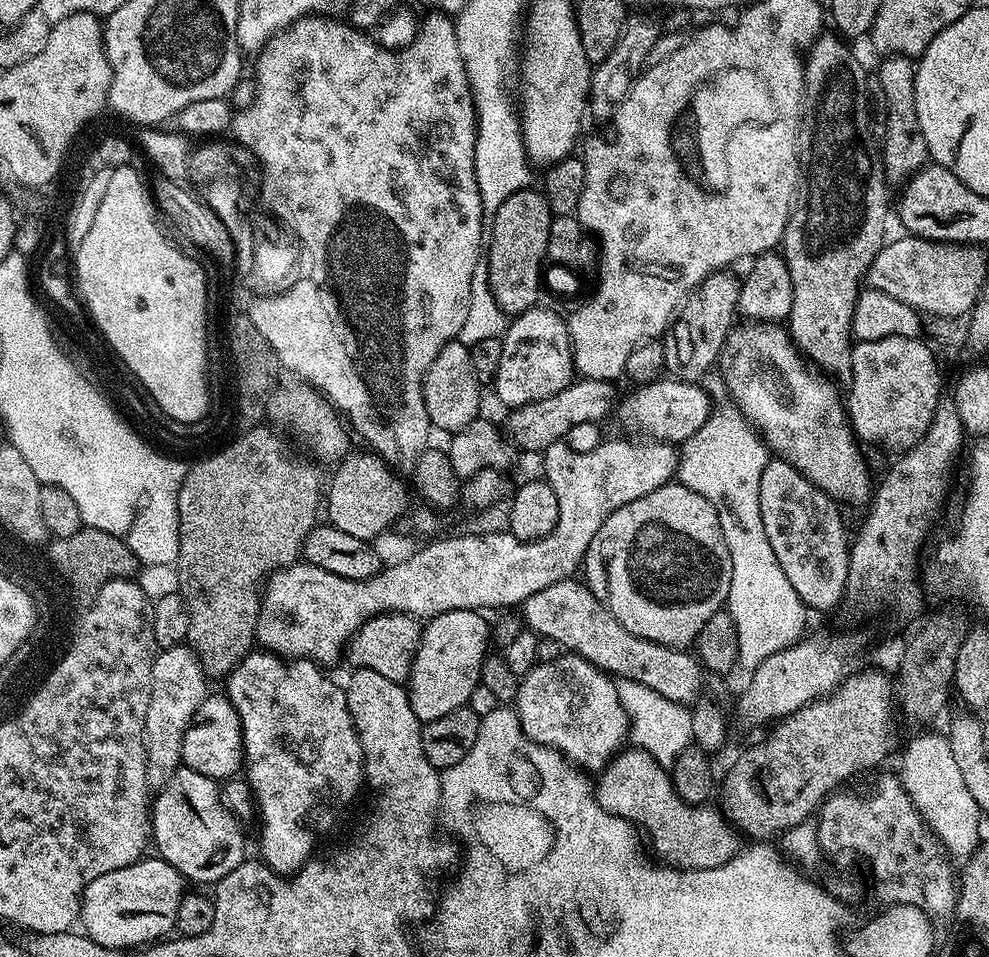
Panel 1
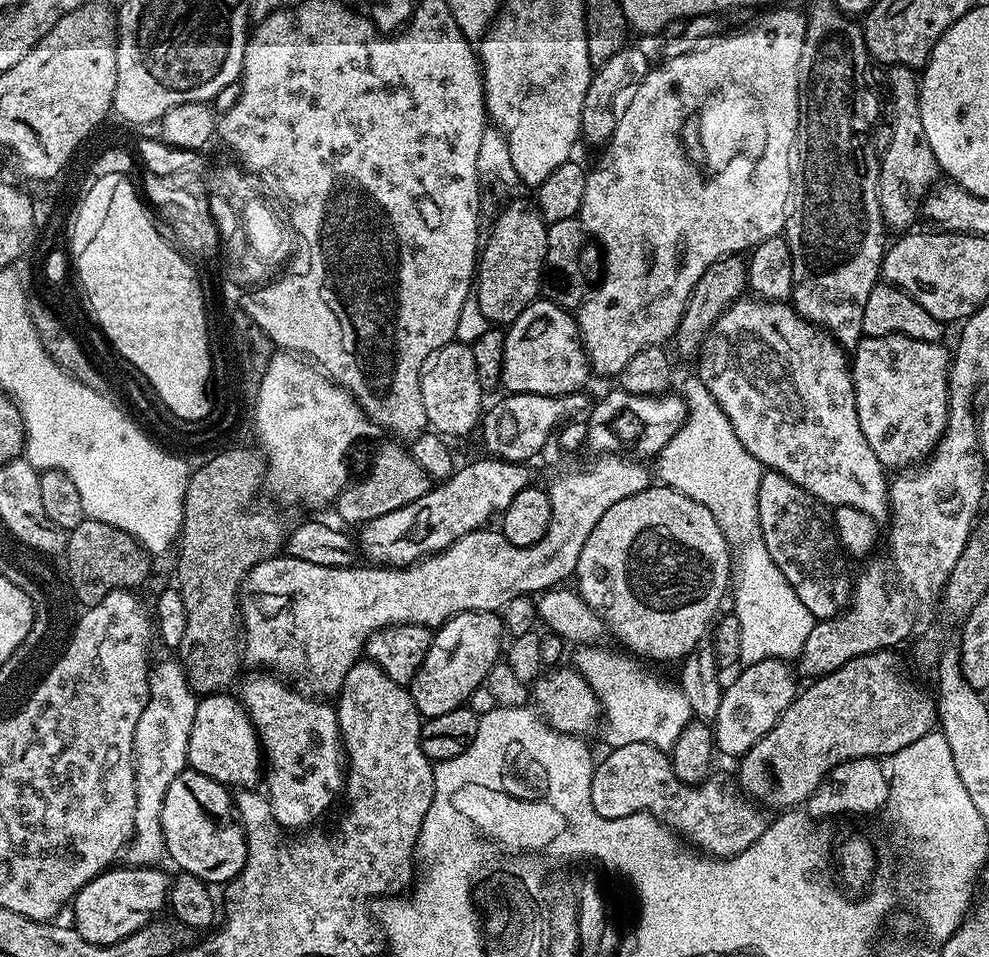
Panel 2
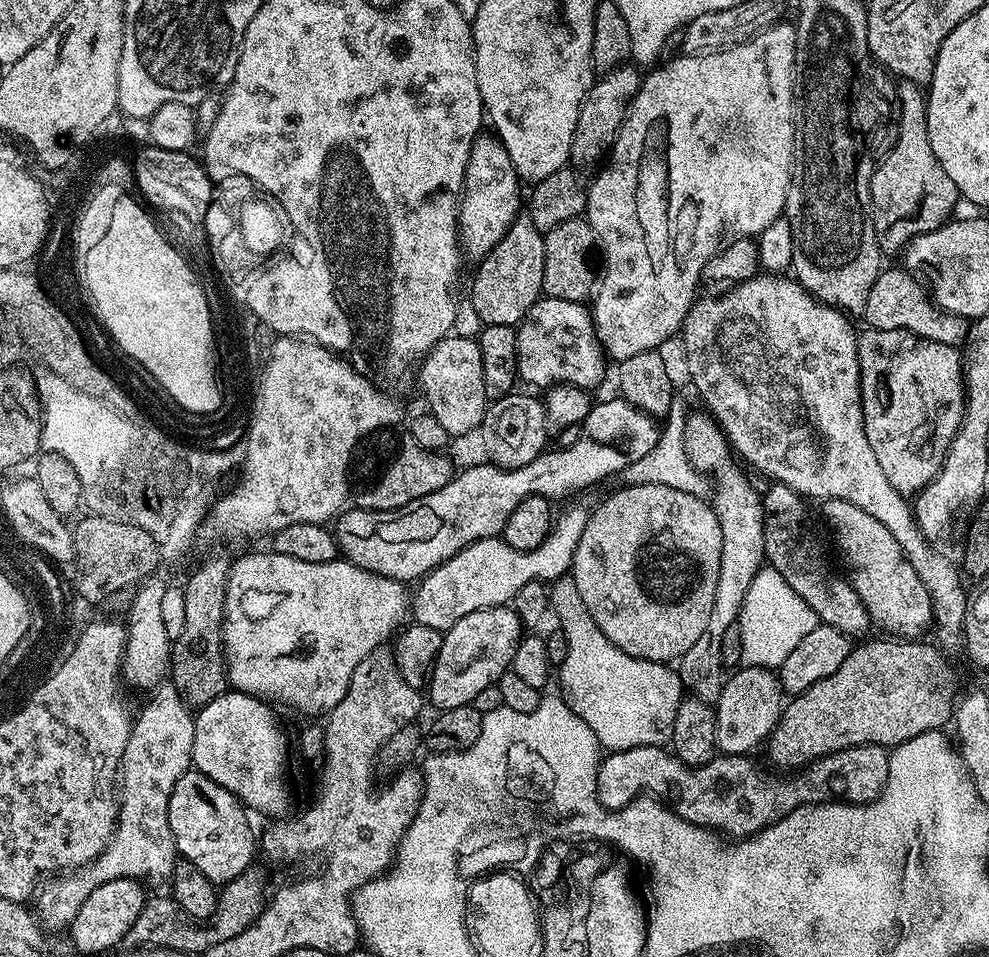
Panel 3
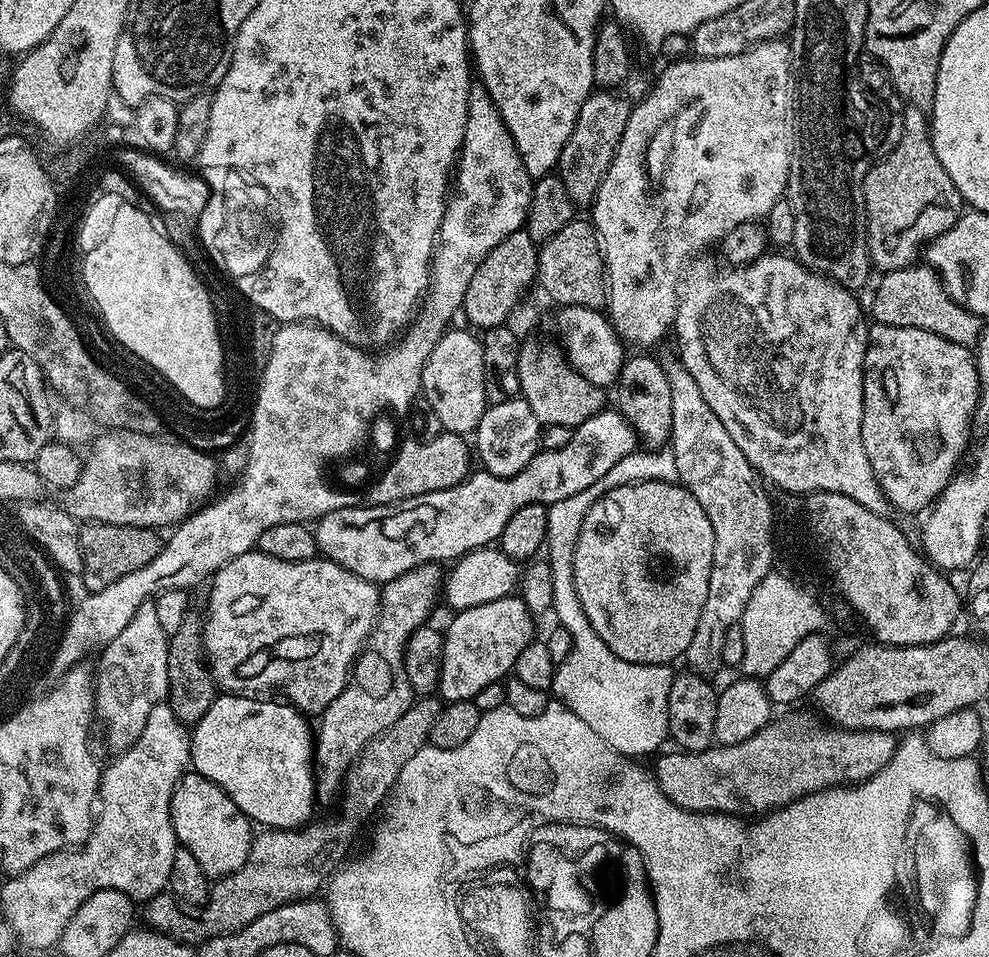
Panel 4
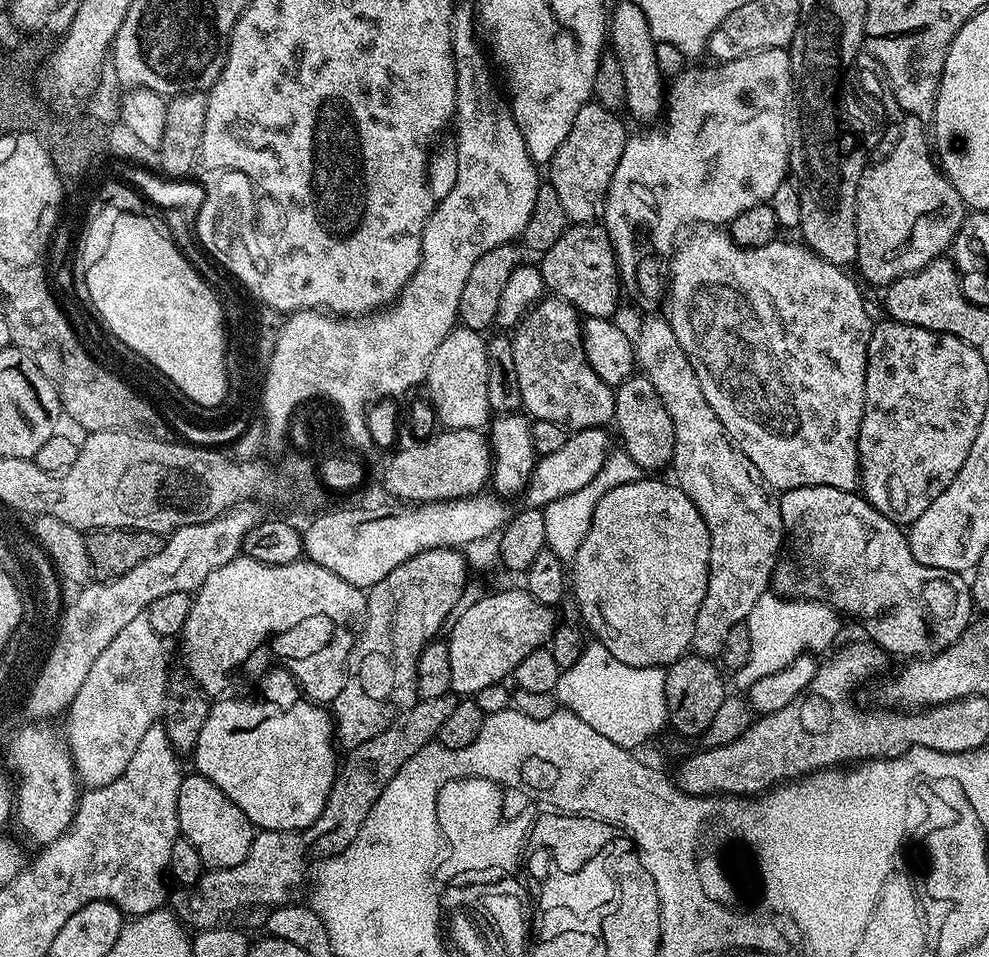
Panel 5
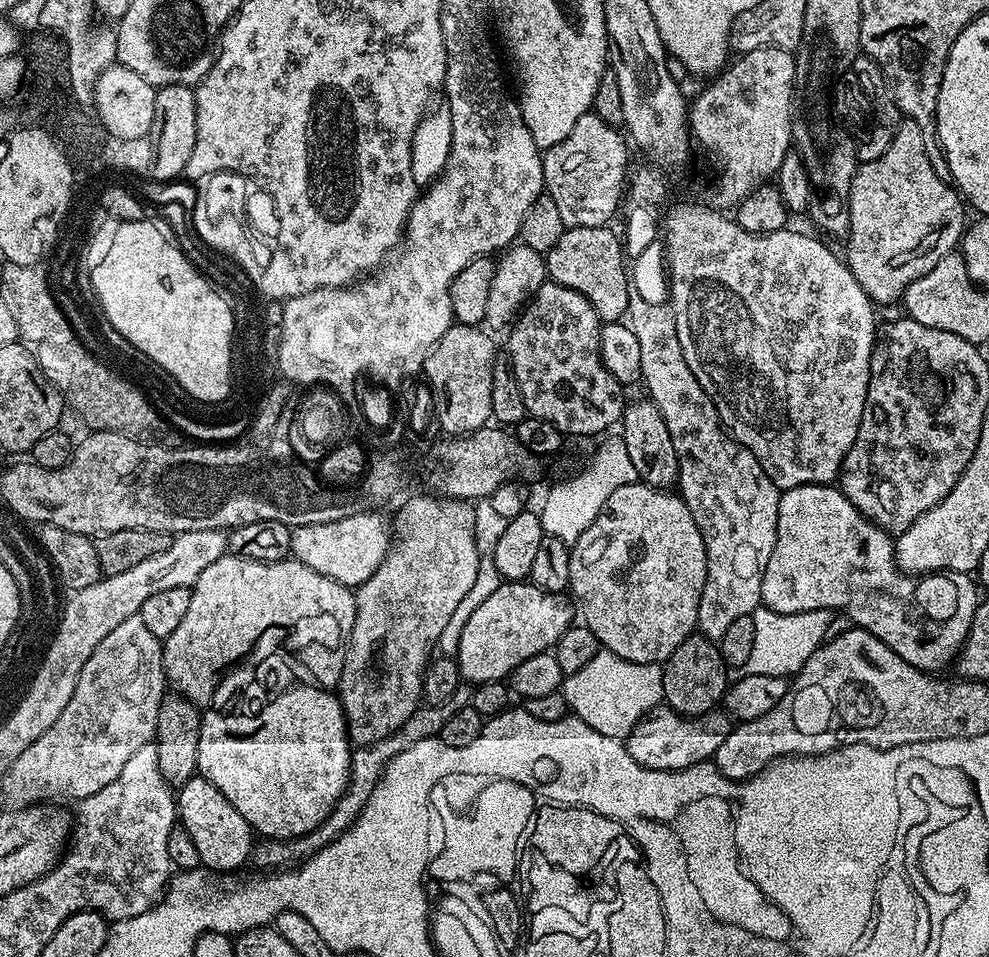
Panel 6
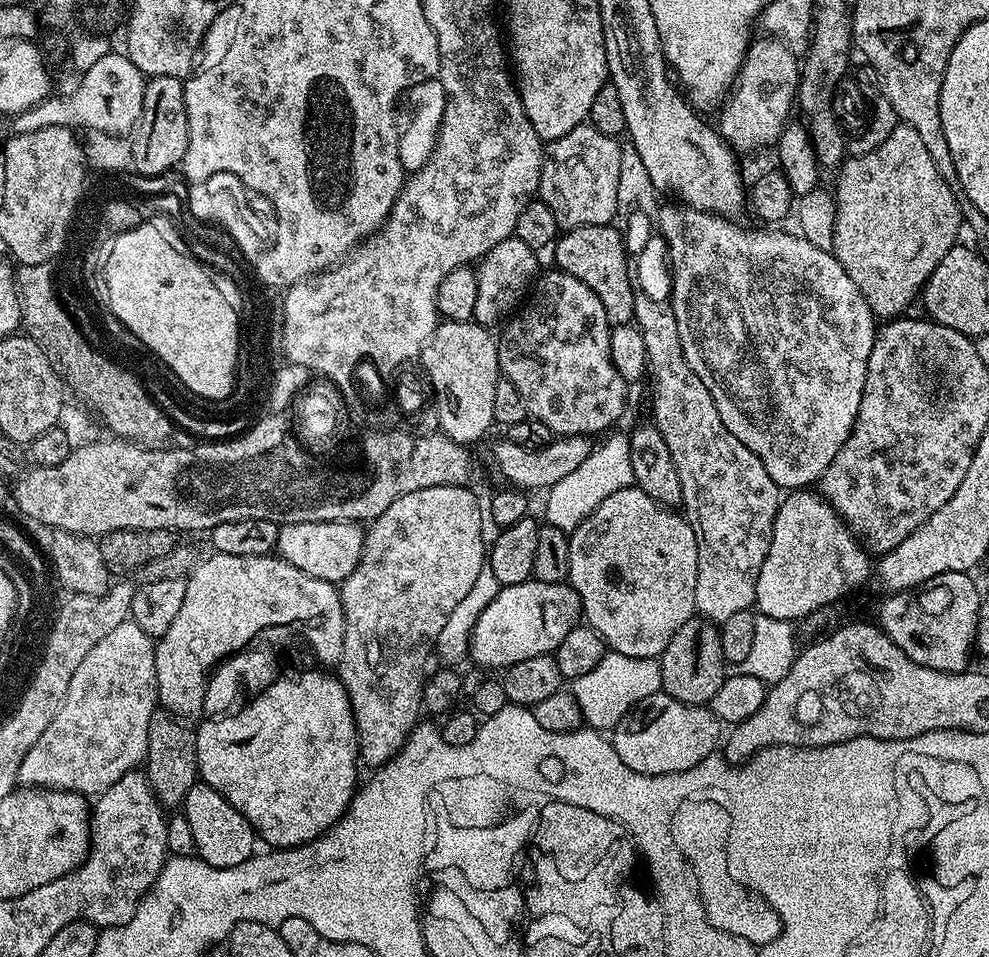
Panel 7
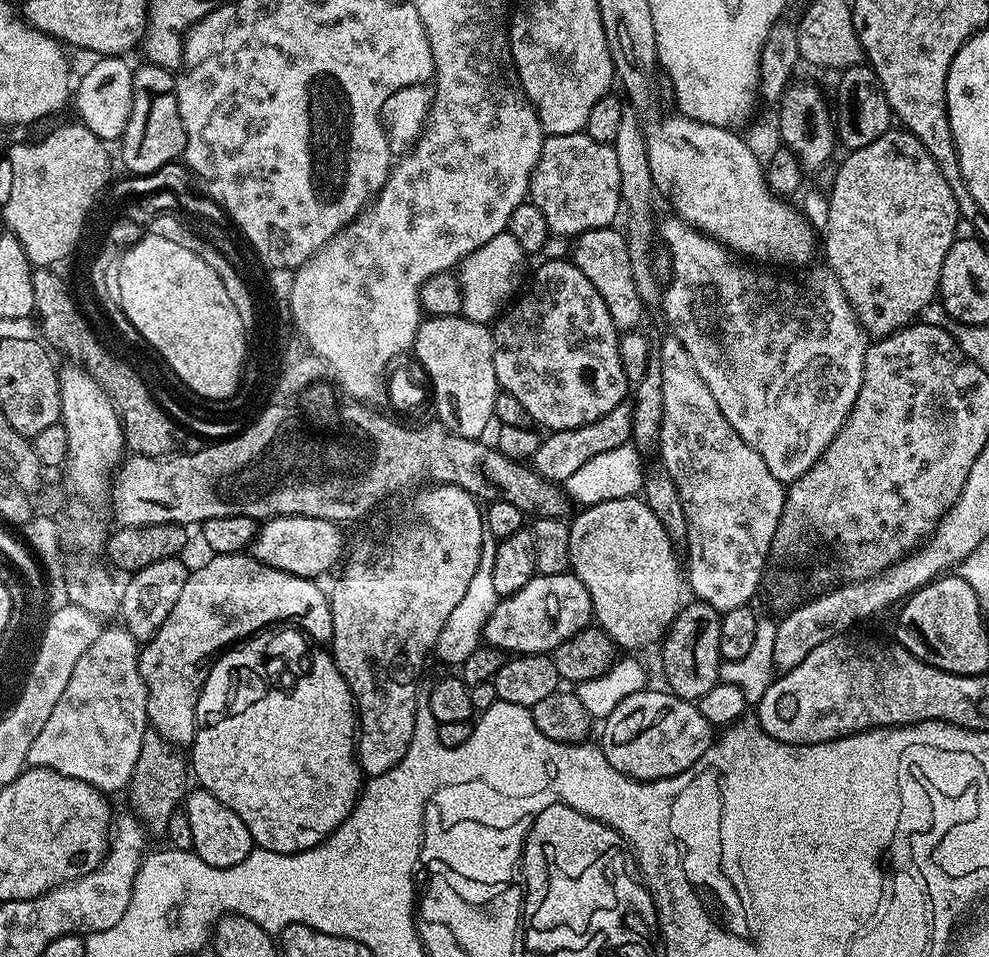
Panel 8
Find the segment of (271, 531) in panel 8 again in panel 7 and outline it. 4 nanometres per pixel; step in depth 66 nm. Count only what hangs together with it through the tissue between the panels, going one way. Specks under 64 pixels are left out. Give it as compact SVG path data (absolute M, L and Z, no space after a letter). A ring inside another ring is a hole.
M351 520L285 524L278 534L276 552L281 560L298 566L306 574L339 585L358 566L364 549L365 529Z

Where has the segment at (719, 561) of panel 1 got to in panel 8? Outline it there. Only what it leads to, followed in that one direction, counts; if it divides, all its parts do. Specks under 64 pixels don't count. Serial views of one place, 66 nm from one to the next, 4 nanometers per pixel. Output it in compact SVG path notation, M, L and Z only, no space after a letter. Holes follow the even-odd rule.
M639 495L627 496L626 498L614 498L606 502L598 502L597 504L589 504L576 517L571 517L569 528L569 564L568 567L573 576L577 576L582 582L582 586L586 586L586 590L590 594L590 602L592 603L592 615L598 627L611 638L617 646L617 649L624 648L648 648L651 644L659 645L664 637L668 635L668 630L676 620L676 615L680 612L682 605L685 603L686 597L686 572L682 567L682 556L678 553L677 545L672 543L670 534L666 534L666 526L662 526L662 522L658 522L658 517L654 514L654 510L650 510L650 506Z

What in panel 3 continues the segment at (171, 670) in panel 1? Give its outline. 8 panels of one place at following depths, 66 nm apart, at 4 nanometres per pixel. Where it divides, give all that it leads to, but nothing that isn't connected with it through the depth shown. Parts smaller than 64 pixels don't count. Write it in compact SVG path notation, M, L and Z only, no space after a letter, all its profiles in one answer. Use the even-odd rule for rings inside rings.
M171 682L160 684L149 696L152 697L145 702L144 709L132 721L130 738L120 759L118 815L110 842L98 858L83 868L49 875L39 885L34 896L34 916L45 929L67 929L82 902L106 882L130 878L151 885L171 877L178 853L174 834L170 834L170 794L178 778L193 767L196 718L188 701Z

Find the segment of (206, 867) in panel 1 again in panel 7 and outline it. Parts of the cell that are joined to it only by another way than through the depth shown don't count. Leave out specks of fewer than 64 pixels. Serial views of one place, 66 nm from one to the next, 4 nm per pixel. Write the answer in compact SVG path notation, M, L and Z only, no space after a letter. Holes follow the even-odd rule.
M197 782L189 790L182 805L182 814L190 826L190 834L194 838L196 855L215 868L229 868L245 864L248 857L253 855L252 840L254 833L250 822L218 790L211 788L209 784Z

